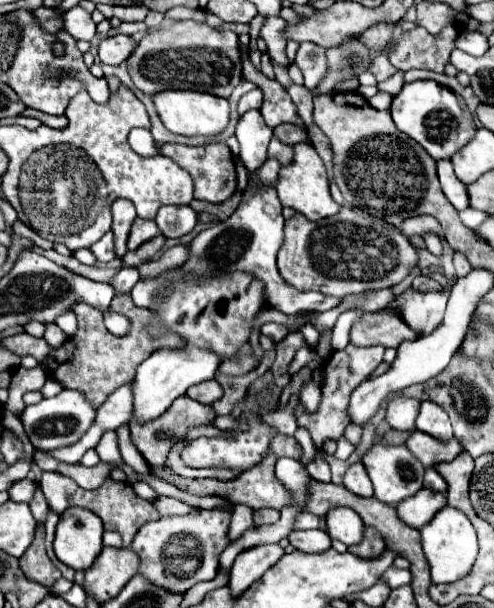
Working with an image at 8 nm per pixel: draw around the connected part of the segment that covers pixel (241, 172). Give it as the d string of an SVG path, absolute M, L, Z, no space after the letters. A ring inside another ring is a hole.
M235 156L235 170L237 170L237 190L239 192L243 192L245 188L247 188L247 180L249 180L249 176L247 176L247 170L245 170L245 166L241 164L241 160Z

